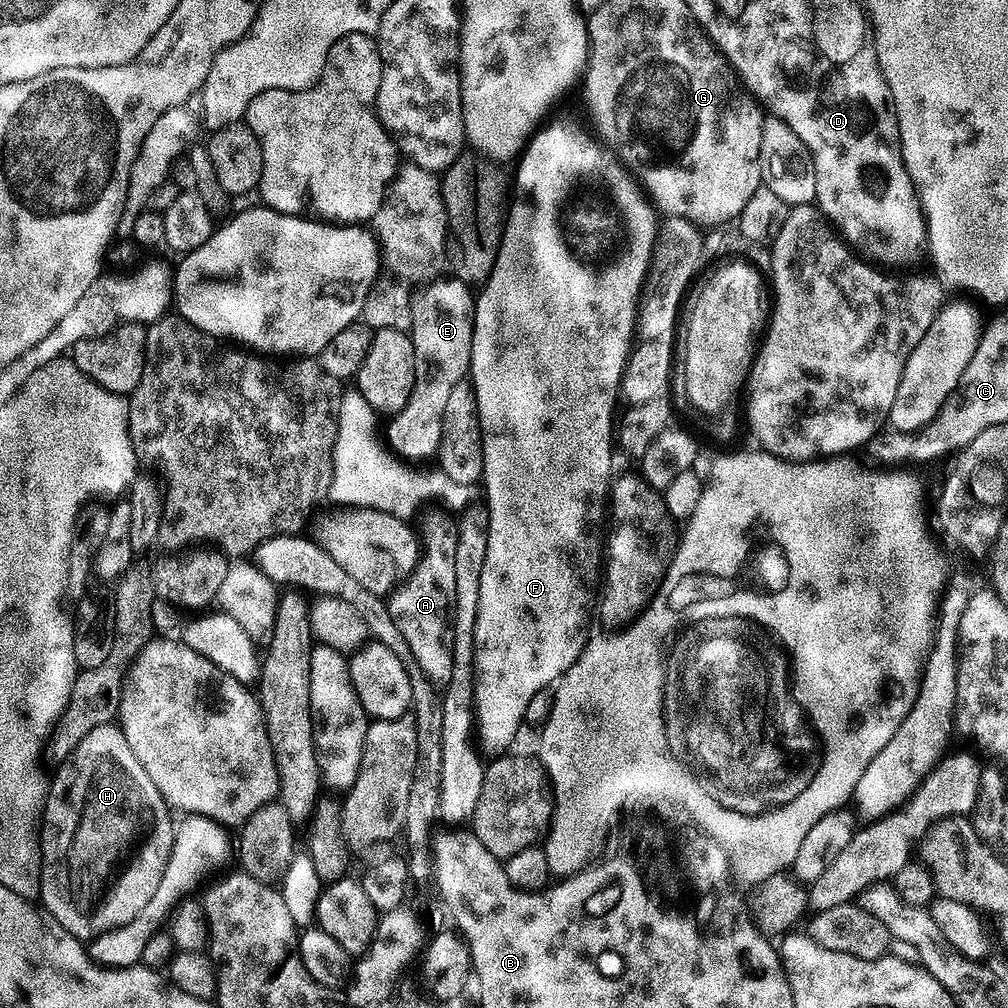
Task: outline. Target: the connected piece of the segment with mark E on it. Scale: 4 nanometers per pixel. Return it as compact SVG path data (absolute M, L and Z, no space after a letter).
M441 278L433 280L415 297L412 307L412 327L410 335L414 346L414 386L410 398L402 411L395 413L388 424L386 444L397 457L408 460L424 460L427 456L435 457L440 450L442 438L442 410L446 410L448 395L454 386L465 383L469 375L470 354L472 353L472 310L474 292L463 279Z

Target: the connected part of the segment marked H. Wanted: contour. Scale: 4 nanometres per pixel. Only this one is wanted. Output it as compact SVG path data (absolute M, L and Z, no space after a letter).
M119 723L103 724L90 730L90 734L86 734L86 738L82 738L82 742L78 742L77 748L63 762L59 763L56 770L56 777L53 779L51 777L48 794L44 797L43 819L40 821L41 878L38 900L43 911L59 927L66 929L81 942L91 942L112 928L129 924L138 914L138 910L142 910L142 906L146 906L146 902L150 902L150 898L154 898L154 890L158 888L158 882L162 881L163 871L166 870L167 860L171 856L174 818L168 814L170 805L158 790L158 786L154 786L150 774L146 774L142 762L138 762L138 758L134 758L134 750L130 750L130 742L126 742L126 734L120 728Z

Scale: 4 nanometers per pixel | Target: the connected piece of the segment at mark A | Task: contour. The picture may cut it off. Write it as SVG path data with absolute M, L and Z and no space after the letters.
M436 524L422 536L423 550L416 568L387 599L390 614L397 622L411 653L418 660L422 673L435 686L450 682L452 657L452 603L454 602L454 546L456 528Z

